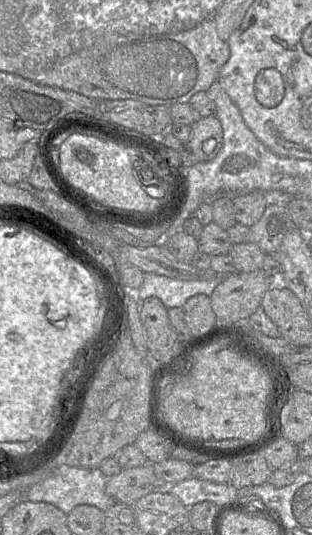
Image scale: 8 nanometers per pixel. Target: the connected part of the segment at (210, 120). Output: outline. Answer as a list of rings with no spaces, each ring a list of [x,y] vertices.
[[[216,116],[202,117],[192,125],[192,136],[187,143],[196,162],[214,159],[223,147],[223,127]]]

